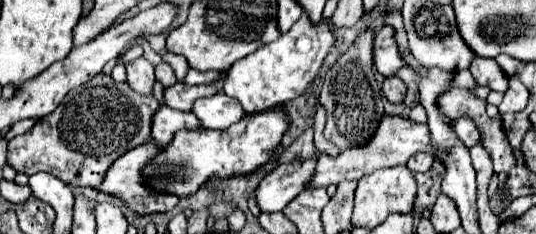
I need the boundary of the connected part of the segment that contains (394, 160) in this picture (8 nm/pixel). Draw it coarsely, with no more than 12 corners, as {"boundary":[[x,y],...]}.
{"boundary":[[385,115],[363,147],[319,155],[309,187],[357,181],[429,151],[429,129]]}

